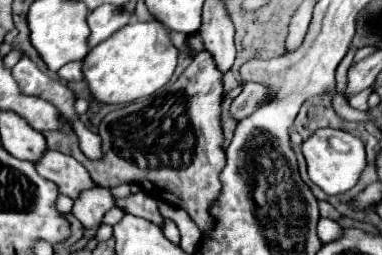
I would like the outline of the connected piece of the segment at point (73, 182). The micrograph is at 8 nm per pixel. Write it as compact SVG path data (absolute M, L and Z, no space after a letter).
M45 151L43 159L35 165L37 173L59 185L59 193L77 199L85 189L97 187L89 177L87 169L79 165L77 159L63 155L59 151Z

